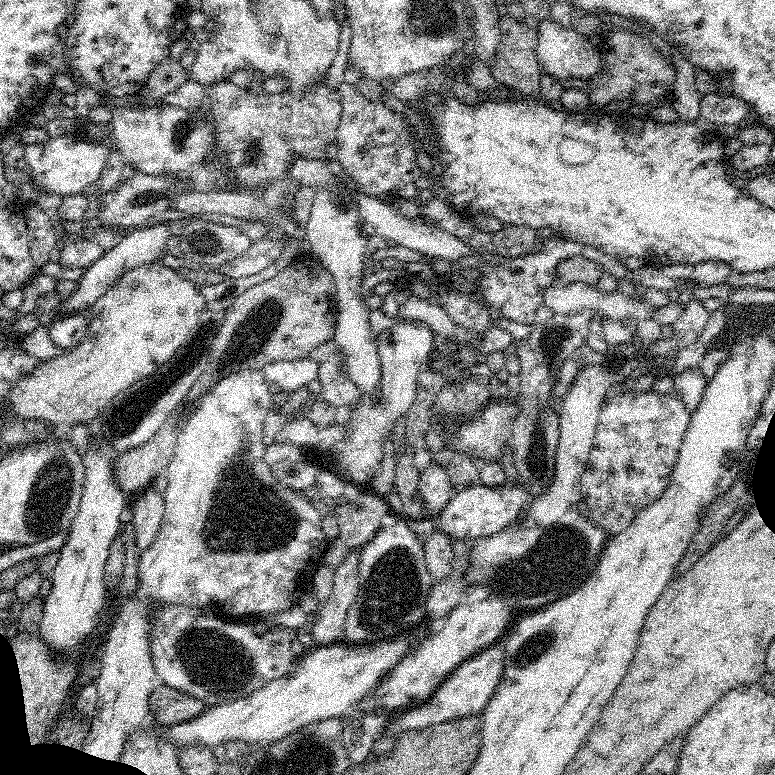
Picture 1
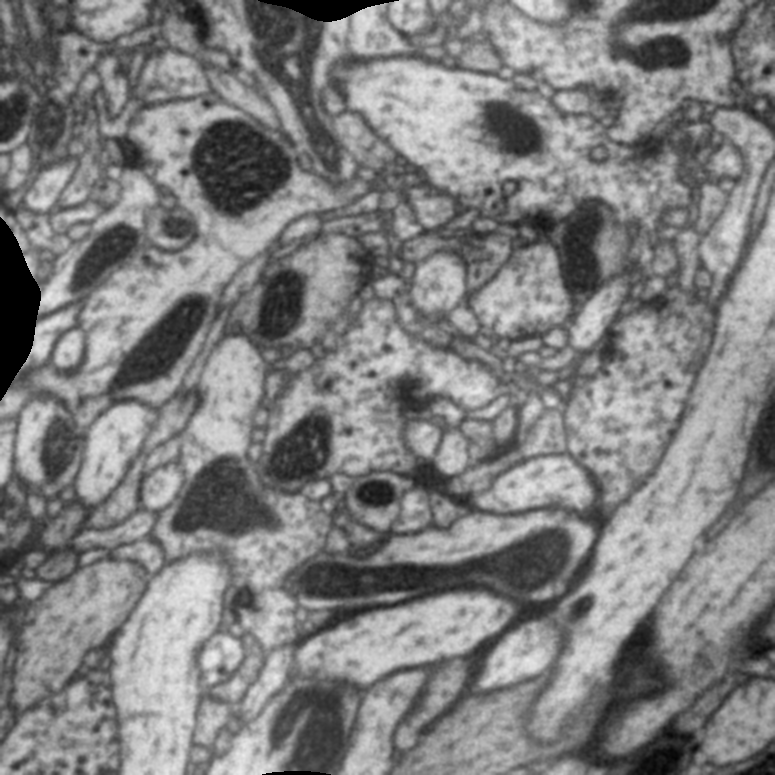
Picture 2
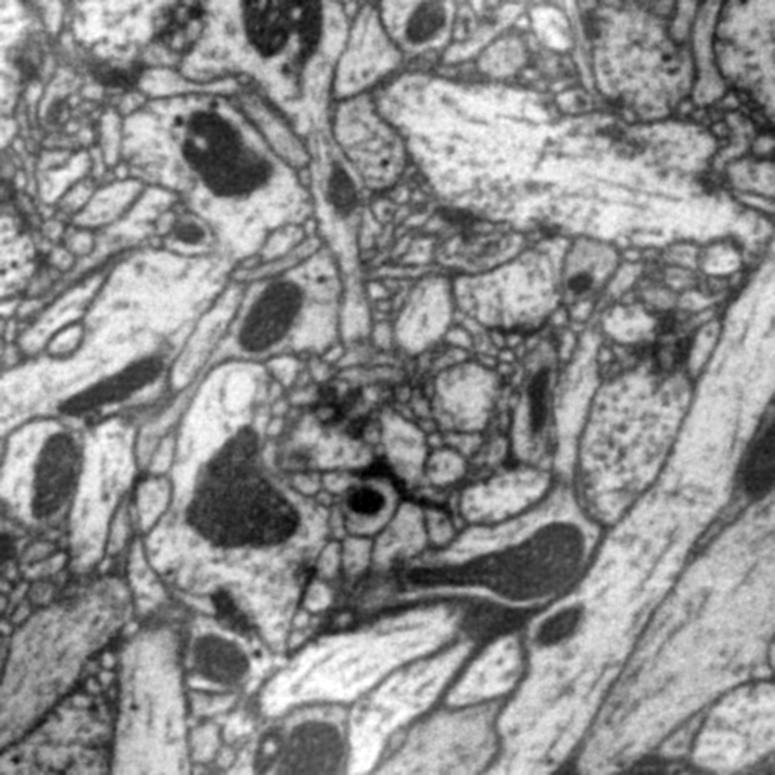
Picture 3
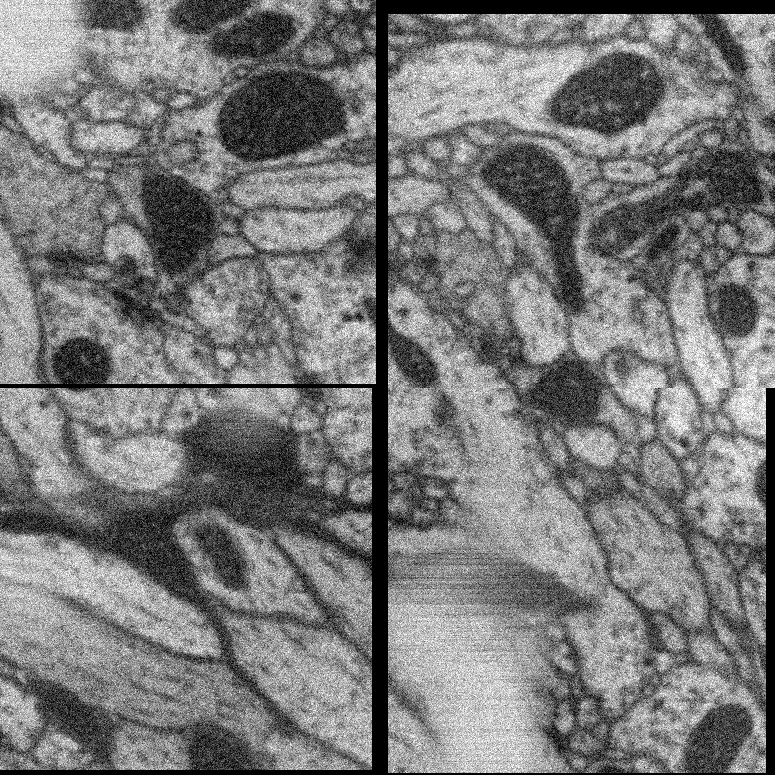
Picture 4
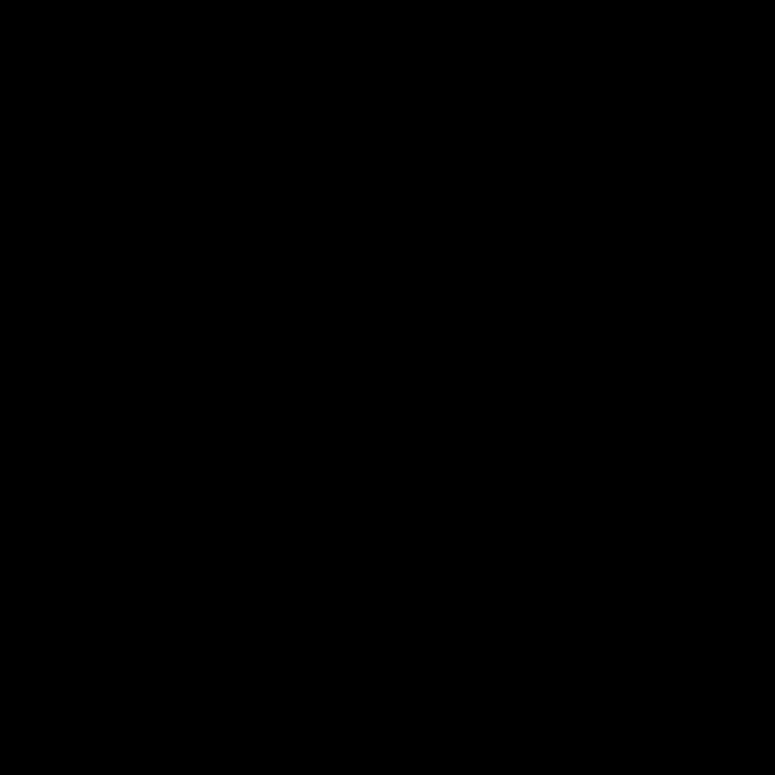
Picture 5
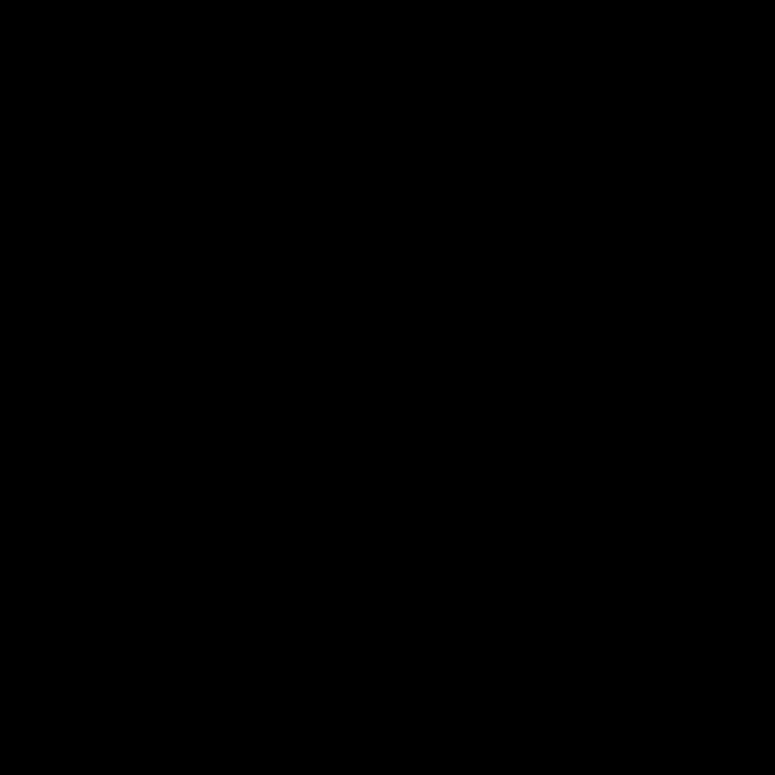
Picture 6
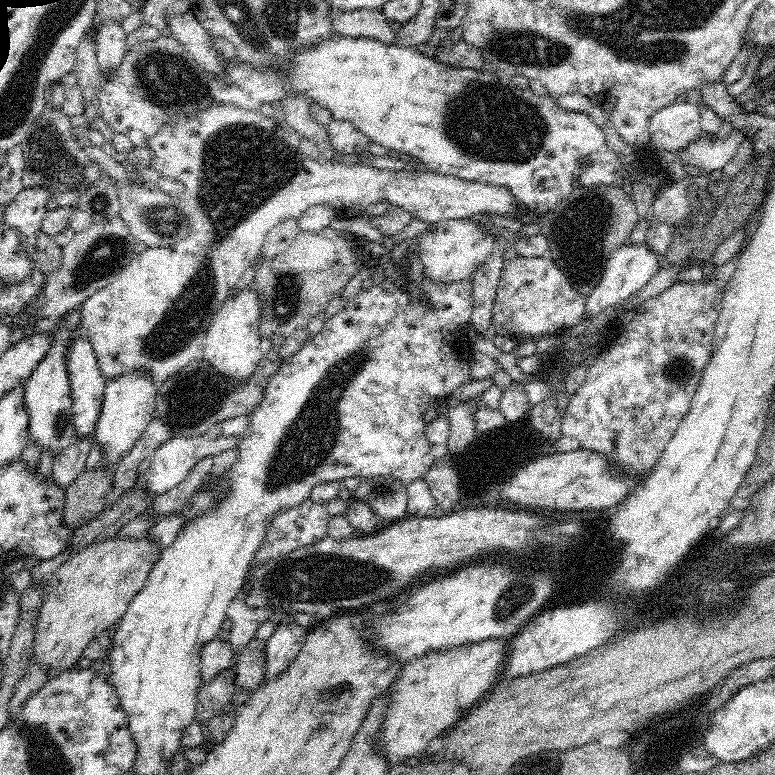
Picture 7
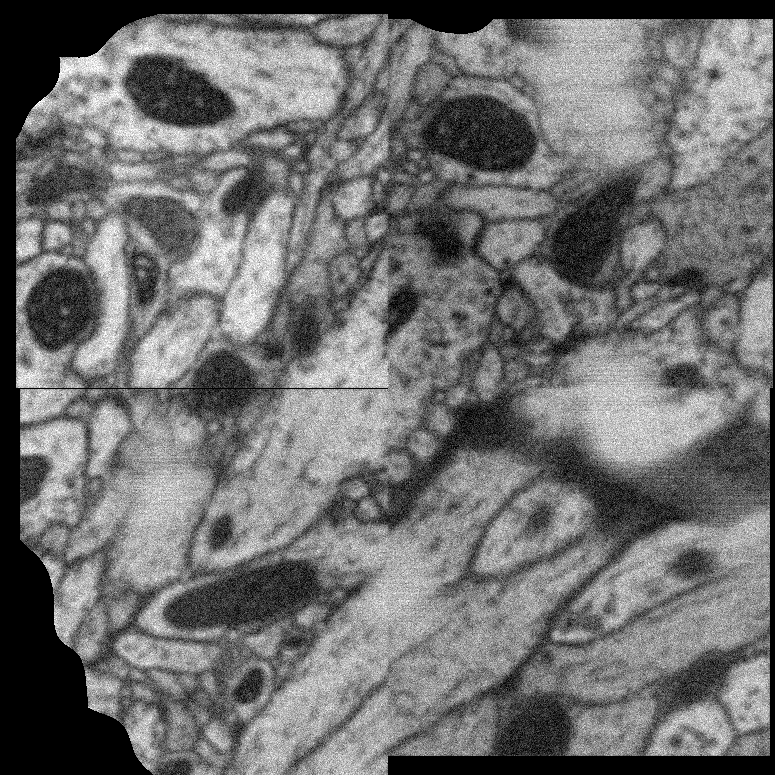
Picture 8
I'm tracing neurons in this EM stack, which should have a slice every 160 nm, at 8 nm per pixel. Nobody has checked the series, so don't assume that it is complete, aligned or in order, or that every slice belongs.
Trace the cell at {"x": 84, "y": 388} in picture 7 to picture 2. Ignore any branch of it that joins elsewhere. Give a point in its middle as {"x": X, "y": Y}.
{"x": 69, "y": 349}

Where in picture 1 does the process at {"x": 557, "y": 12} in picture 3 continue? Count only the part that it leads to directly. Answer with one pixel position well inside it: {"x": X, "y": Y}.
{"x": 562, "y": 54}

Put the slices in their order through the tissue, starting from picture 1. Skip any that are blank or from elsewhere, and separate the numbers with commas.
1, 3, 2, 7, 4, 8

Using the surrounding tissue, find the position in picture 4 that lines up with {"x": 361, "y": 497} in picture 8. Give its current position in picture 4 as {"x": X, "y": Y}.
{"x": 424, "y": 493}

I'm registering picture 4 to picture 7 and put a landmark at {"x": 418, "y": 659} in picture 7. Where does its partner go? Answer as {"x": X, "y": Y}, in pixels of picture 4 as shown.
{"x": 340, "y": 653}

